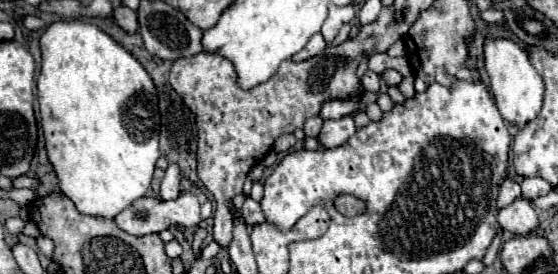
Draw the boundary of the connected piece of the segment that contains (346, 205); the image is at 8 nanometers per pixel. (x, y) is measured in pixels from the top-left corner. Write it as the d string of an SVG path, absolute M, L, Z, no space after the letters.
M339 194L339 196L335 196L335 198L333 198L333 206L335 206L341 214L345 214L345 216L361 214L363 208L365 208L365 204L363 204L359 198L349 196L349 194Z

